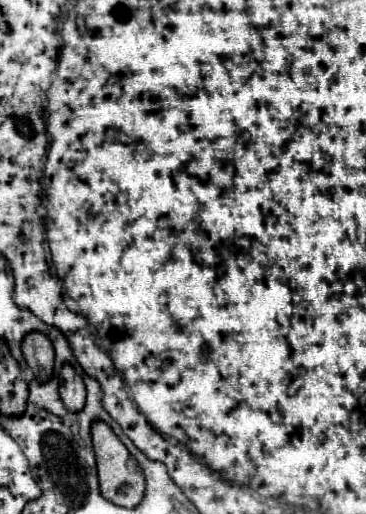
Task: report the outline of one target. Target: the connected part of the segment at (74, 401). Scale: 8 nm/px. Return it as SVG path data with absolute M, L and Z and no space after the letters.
M64 365L60 371L60 399L68 411L80 411L80 407L84 407L86 387L70 365Z

